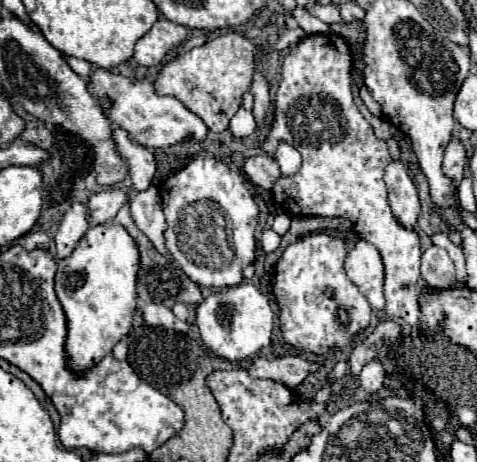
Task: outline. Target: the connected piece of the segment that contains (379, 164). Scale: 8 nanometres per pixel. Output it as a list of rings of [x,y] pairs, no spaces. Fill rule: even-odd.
[[[314,34],[300,40],[282,62],[282,80],[274,96],[274,122],[270,132],[258,142],[258,148],[268,156],[276,154],[276,146],[286,142],[302,154],[302,168],[294,176],[280,176],[274,182],[272,194],[292,216],[340,216],[356,224],[356,232],[362,240],[374,244],[384,260],[384,296],[386,296],[386,314],[402,318],[410,326],[420,328],[420,294],[428,290],[428,282],[420,278],[420,238],[416,230],[408,230],[392,218],[388,206],[388,194],[382,180],[384,168],[388,166],[390,154],[384,140],[374,136],[372,126],[360,114],[352,98],[352,56],[344,38],[336,34]]]

